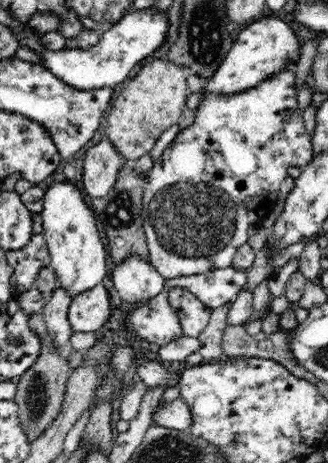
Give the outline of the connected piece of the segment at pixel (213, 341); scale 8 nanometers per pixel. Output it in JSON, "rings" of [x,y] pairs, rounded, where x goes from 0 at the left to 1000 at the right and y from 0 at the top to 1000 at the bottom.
{"rings":[[[692,659],[652,665],[640,674],[637,700],[628,700],[613,726],[604,730],[613,741],[604,760],[625,780],[655,780],[683,773],[674,730],[680,730],[692,702],[692,678]]]}

